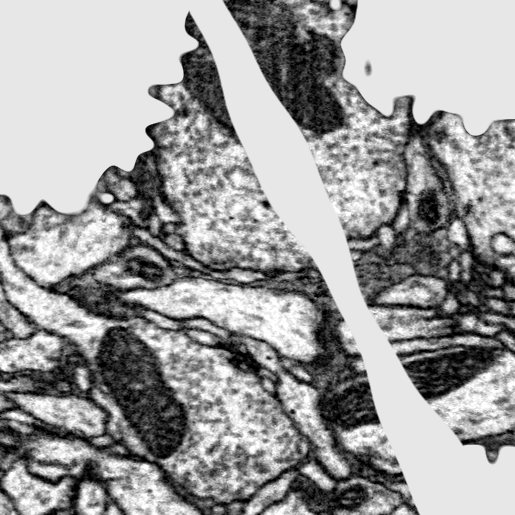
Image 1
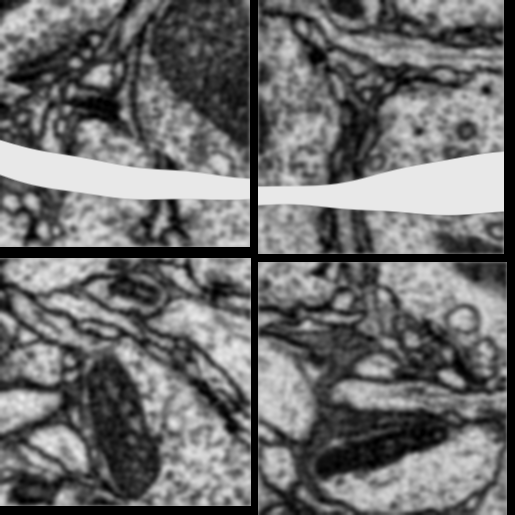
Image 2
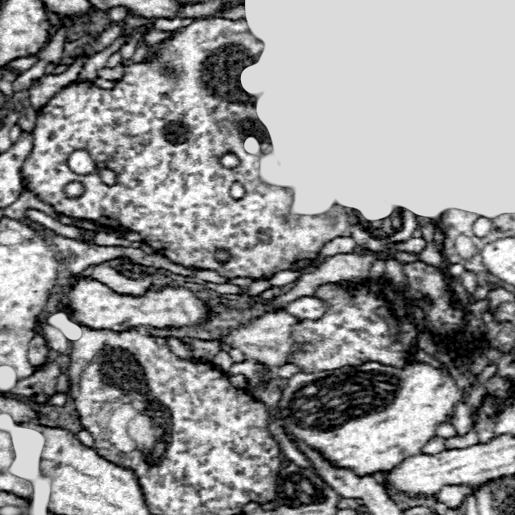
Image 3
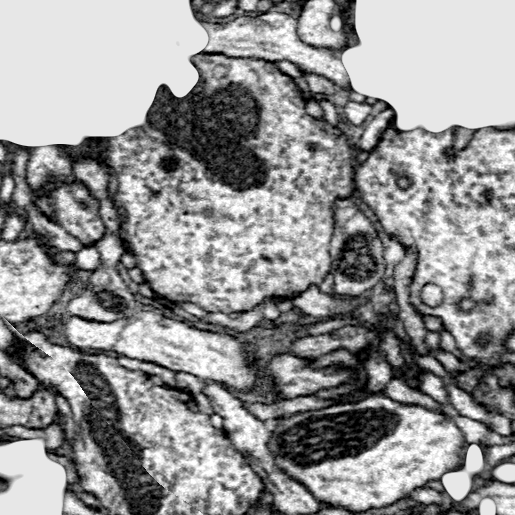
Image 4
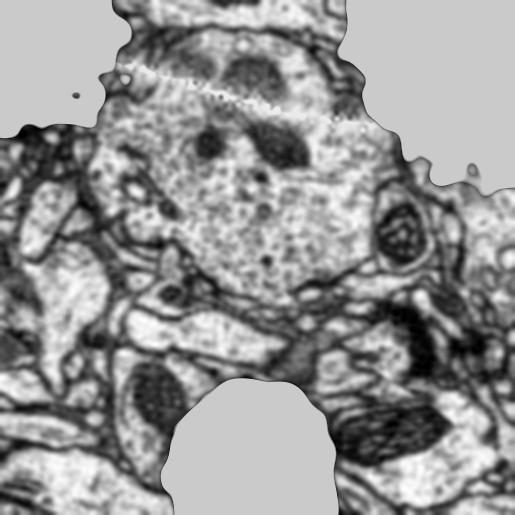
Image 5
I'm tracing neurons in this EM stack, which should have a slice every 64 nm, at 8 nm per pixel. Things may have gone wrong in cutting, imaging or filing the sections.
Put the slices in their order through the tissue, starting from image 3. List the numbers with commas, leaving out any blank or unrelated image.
3, 5, 4, 1, 2

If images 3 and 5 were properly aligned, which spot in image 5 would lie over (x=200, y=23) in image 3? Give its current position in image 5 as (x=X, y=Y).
(x=223, y=34)

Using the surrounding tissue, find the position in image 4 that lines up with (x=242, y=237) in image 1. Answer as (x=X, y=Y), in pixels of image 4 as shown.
(x=206, y=269)

